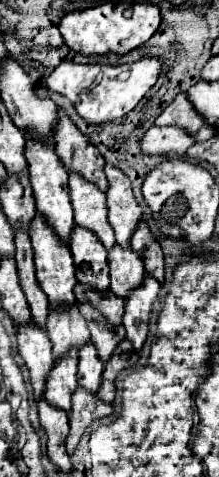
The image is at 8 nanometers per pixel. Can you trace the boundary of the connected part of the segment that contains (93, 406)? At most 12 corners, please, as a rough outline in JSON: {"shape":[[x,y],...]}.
{"shape":[[81,387],[73,393],[67,453],[73,455],[83,431],[113,407]]}

